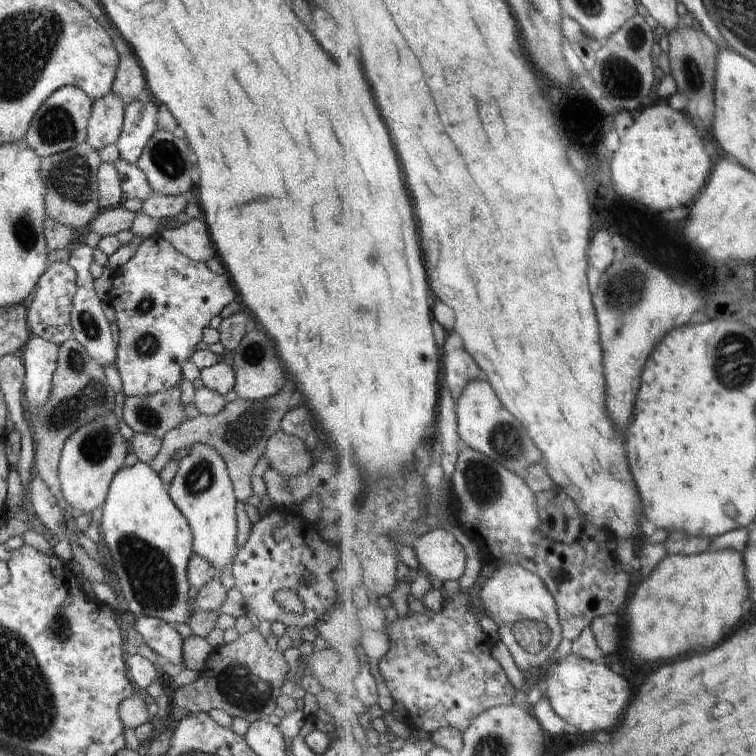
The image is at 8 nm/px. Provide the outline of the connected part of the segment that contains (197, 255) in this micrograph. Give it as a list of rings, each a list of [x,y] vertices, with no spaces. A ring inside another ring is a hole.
[[[202,217],[191,219],[181,226],[174,223],[165,225],[158,234],[189,259],[207,263],[218,256]]]

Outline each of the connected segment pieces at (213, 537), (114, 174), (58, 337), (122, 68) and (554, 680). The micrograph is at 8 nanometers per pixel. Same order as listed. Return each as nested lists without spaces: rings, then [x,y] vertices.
[[[194,443],[189,446],[188,454],[185,454],[178,463],[178,470],[176,475],[172,479],[171,483],[167,486],[167,491],[169,492],[172,502],[176,505],[176,508],[182,513],[182,516],[186,518],[188,524],[190,525],[193,534],[193,552],[199,557],[202,557],[205,561],[208,561],[214,568],[217,568],[219,572],[223,572],[228,564],[233,562],[235,556],[237,555],[238,549],[236,548],[236,502],[235,492],[233,489],[232,481],[229,477],[229,472],[227,471],[226,463],[224,462],[223,456],[212,446],[206,443]]]
[[[102,162],[96,176],[101,209],[111,209],[123,204],[125,196],[121,189],[120,175],[114,163]]]
[[[58,261],[50,263],[46,272],[38,279],[32,297],[26,304],[27,325],[32,336],[43,338],[58,346],[73,338],[71,312],[73,296],[77,291],[76,277],[76,271],[68,263]]]
[[[132,54],[119,55],[119,67],[112,85],[112,94],[126,101],[135,101],[147,89],[142,69]]]
[[[574,652],[552,666],[541,688],[553,710],[586,734],[602,730],[612,732],[632,702],[632,686],[624,676],[614,672],[610,666],[596,664]]]

